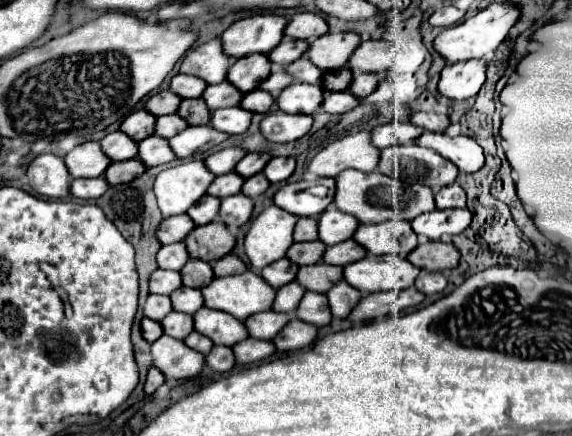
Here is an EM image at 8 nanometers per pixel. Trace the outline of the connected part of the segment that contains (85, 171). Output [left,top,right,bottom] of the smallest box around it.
[65,141,113,177]

